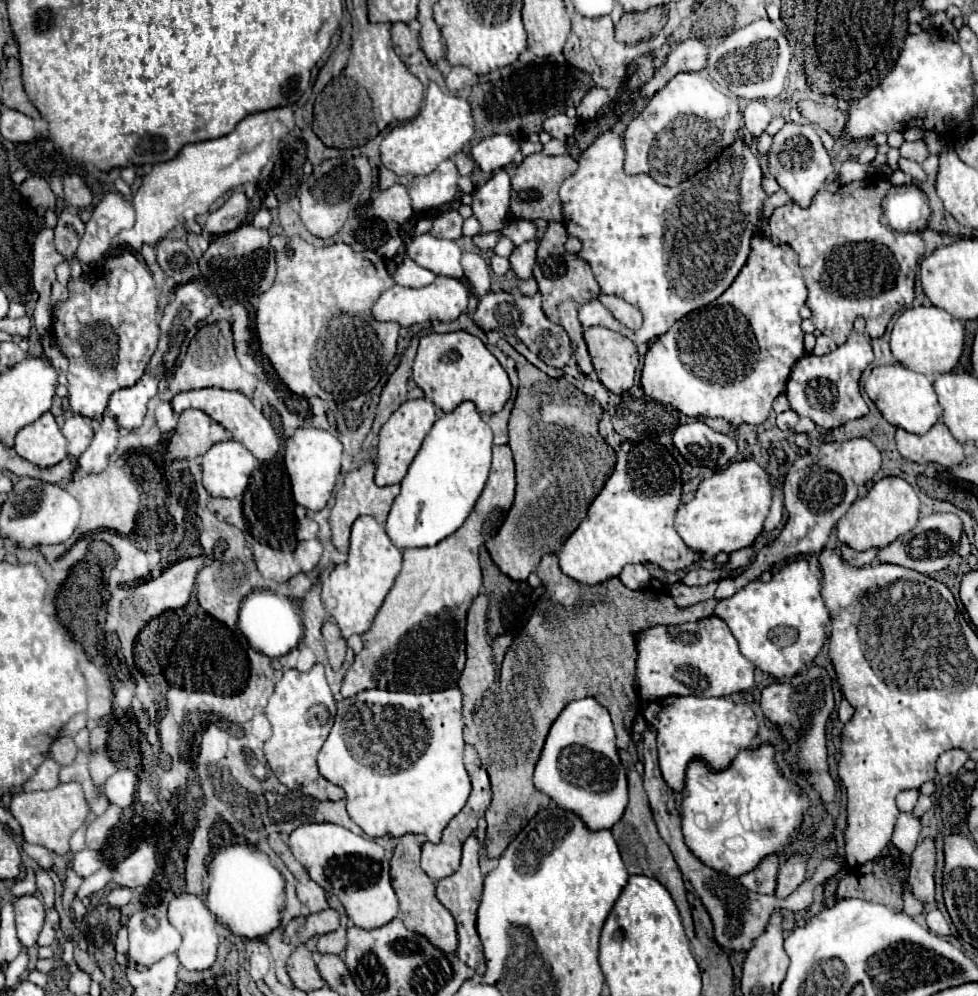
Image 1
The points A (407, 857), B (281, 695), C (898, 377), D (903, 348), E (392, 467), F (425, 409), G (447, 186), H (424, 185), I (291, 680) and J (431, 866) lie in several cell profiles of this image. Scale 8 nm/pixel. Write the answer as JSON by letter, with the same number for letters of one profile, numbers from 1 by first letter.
{"A":1,"B":2,"C":3,"D":4,"E":5,"F":5,"G":6,"H":6,"I":2,"J":7}

